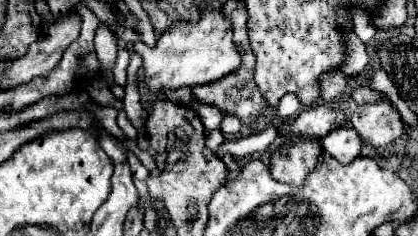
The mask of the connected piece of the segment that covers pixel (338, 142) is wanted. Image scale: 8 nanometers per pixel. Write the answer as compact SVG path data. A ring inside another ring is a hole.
M349 126L331 130L331 134L327 134L321 140L321 146L327 154L331 154L341 164L353 162L357 156L361 156L361 150L363 150L363 142L361 142L359 134Z

